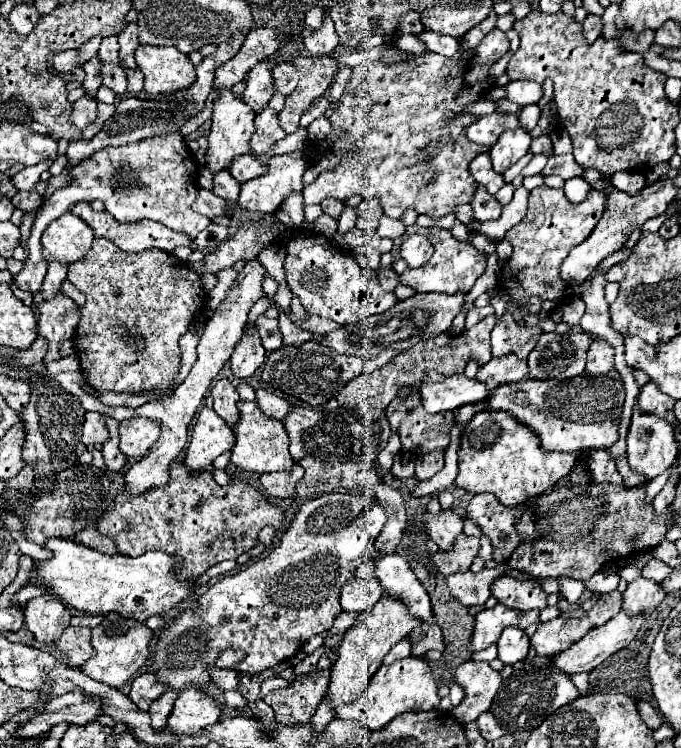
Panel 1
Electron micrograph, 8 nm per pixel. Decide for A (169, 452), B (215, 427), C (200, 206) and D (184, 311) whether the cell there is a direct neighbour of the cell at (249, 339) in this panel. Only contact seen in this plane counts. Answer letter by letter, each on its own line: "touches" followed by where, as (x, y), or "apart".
A: touches (237, 343)
B: apart
C: apart
D: apart

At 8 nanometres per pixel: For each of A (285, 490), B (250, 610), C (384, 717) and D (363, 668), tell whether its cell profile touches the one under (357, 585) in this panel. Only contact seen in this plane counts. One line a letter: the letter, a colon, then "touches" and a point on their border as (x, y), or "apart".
A: apart
B: touches (340, 592)
C: apart
D: touches (372, 604)

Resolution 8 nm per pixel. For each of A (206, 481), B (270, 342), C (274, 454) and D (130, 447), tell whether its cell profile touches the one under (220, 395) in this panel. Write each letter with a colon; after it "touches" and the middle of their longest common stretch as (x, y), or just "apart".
A: apart
B: apart
C: touches (239, 414)
D: apart

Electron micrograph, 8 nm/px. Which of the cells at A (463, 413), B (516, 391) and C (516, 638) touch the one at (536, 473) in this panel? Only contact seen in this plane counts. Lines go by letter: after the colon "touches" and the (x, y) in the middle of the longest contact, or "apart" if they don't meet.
A: touches (472, 418)
B: touches (531, 430)
C: apart

